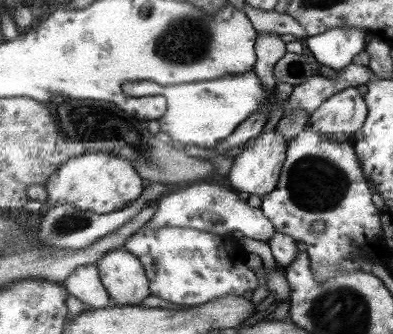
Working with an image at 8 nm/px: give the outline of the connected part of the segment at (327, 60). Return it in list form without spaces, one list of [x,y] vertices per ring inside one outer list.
[[[345,27],[308,36],[303,43],[312,60],[337,72],[350,65],[352,59],[365,49],[365,41],[371,34],[373,31]]]

